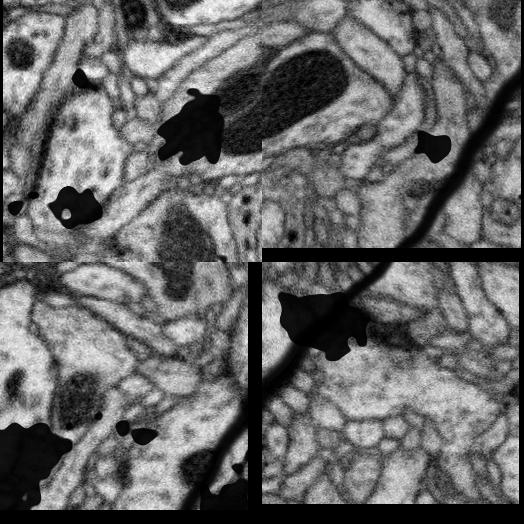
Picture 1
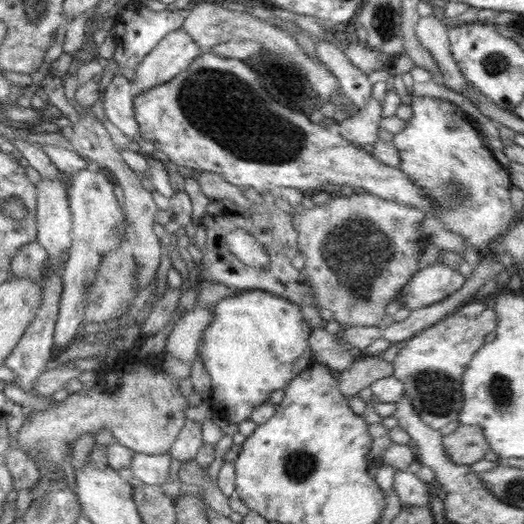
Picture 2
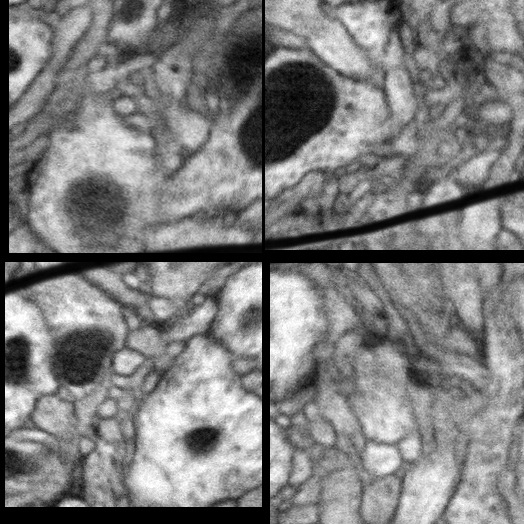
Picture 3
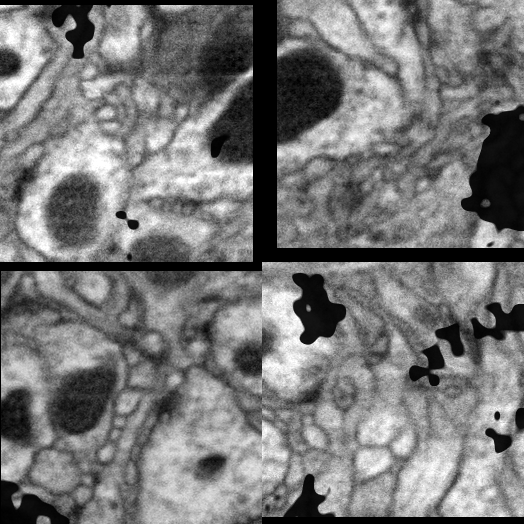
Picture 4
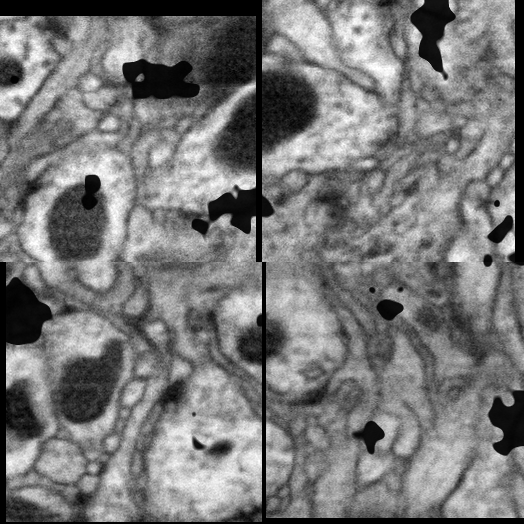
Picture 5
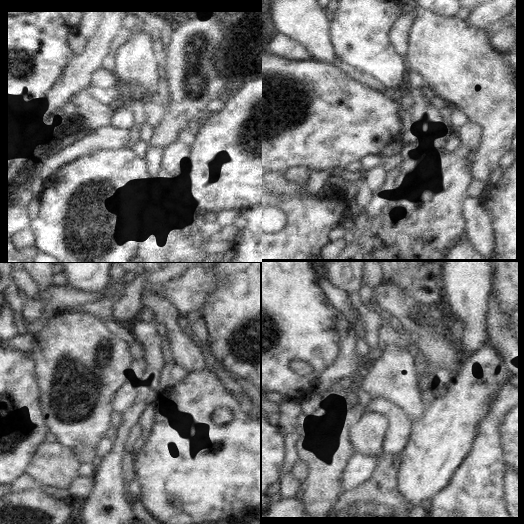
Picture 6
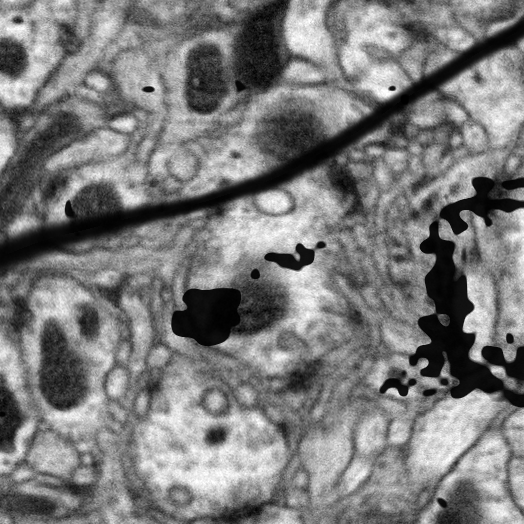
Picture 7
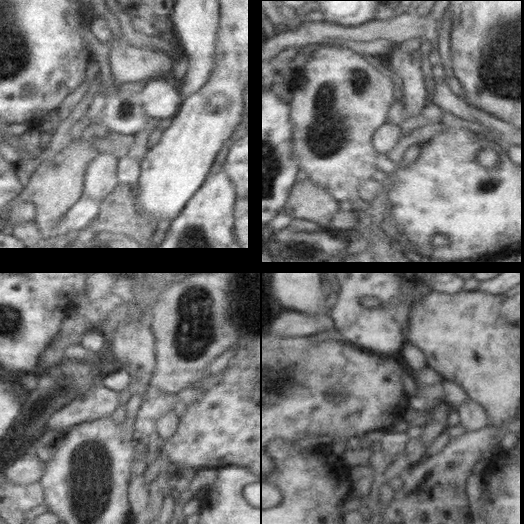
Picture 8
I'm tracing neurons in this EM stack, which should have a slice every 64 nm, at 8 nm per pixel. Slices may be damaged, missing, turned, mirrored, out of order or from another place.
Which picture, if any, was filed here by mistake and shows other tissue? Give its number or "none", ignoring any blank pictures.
none

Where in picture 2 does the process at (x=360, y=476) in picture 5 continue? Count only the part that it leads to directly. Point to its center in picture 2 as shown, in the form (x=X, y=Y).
(x=153, y=469)

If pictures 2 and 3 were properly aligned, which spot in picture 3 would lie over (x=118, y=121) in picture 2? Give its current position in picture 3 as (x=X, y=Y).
(x=403, y=120)

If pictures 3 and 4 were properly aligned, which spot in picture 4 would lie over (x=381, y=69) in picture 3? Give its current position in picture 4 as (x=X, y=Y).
(x=394, y=59)

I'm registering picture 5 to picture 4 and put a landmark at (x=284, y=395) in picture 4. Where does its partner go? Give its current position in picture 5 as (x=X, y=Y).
(x=288, y=397)

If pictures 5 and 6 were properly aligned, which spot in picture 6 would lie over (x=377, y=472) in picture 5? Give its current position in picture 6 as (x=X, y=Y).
(x=366, y=470)

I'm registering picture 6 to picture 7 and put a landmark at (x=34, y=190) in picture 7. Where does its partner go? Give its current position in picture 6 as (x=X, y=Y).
(x=35, y=183)

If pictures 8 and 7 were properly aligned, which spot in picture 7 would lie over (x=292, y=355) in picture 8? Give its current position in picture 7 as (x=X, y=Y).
(x=305, y=107)

